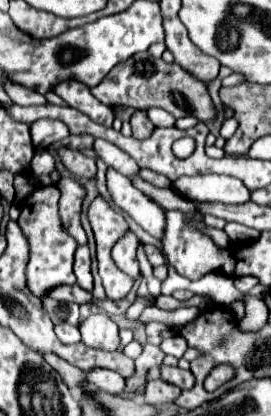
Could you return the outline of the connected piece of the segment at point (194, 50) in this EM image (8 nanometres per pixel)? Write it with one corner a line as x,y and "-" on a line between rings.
165,18
163,20
165,28
165,44
173,52
175,62
181,64
189,74
203,82
211,82
219,74
219,62
213,60
211,56
205,56
187,36
183,24
179,18

